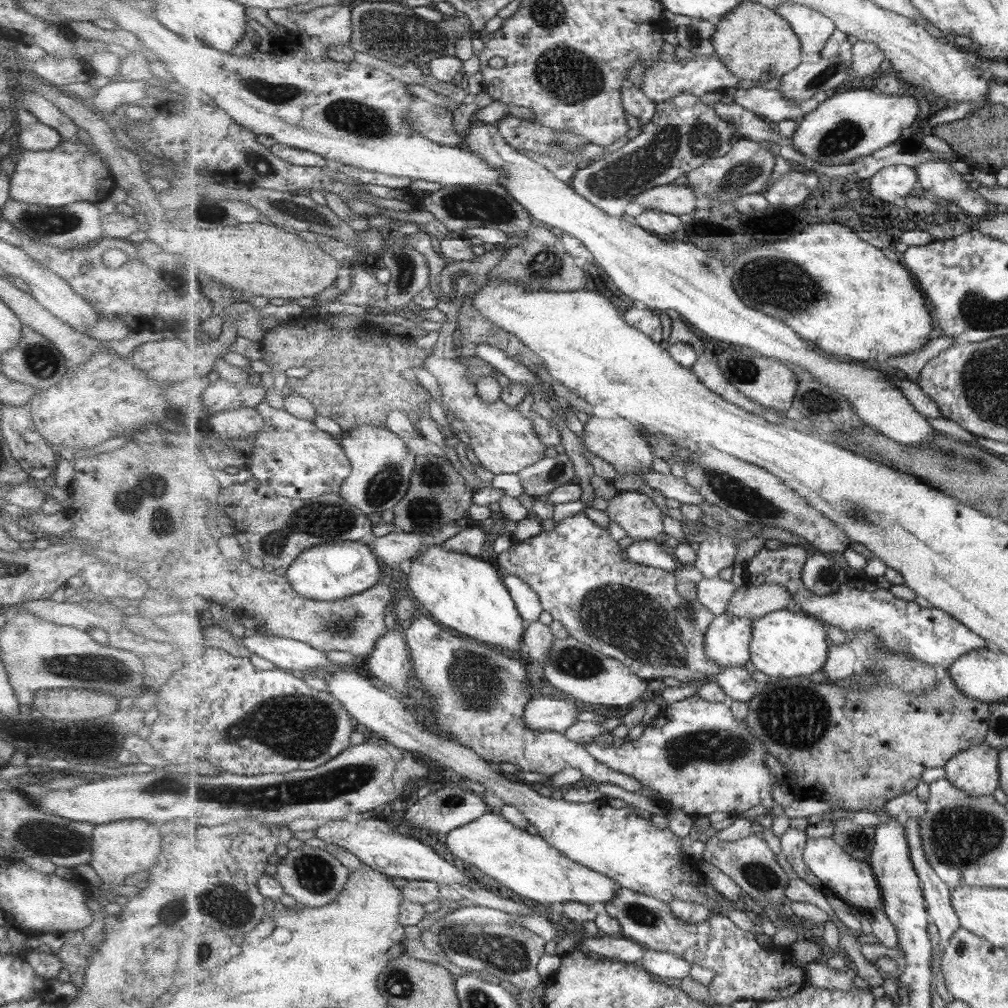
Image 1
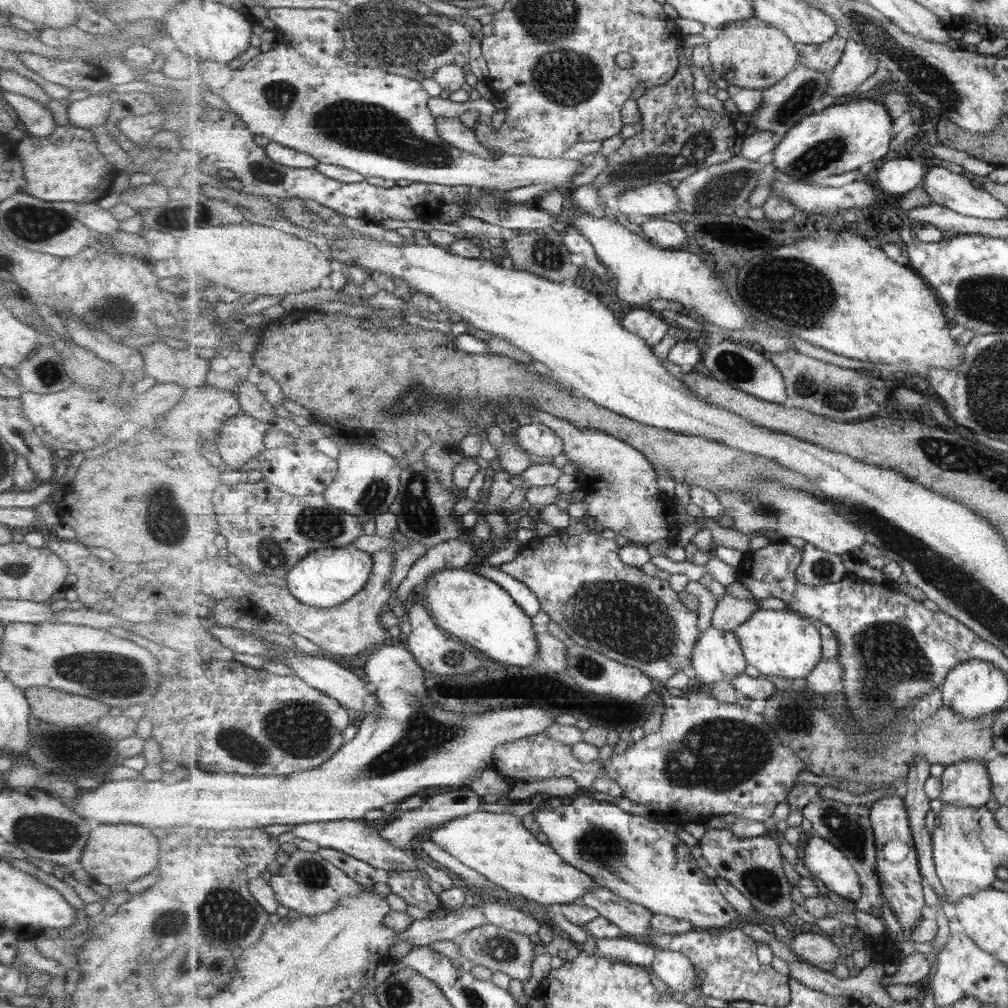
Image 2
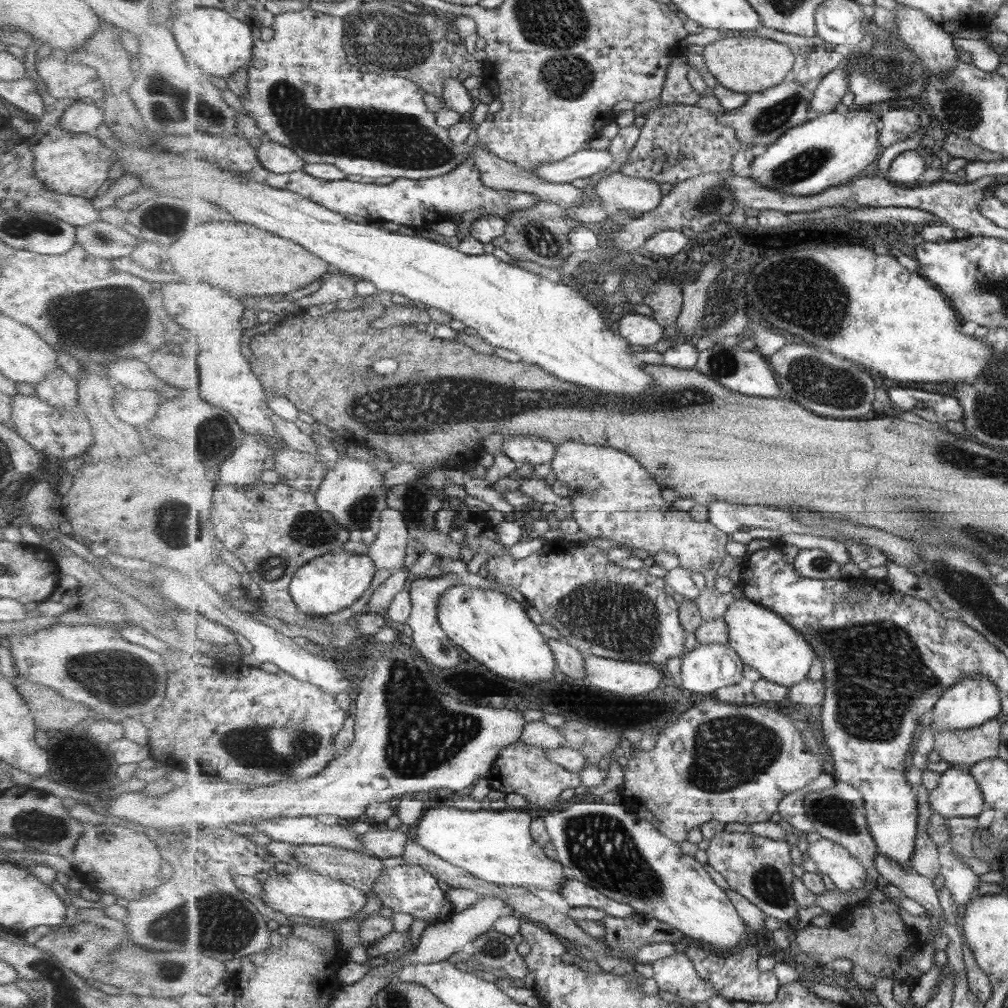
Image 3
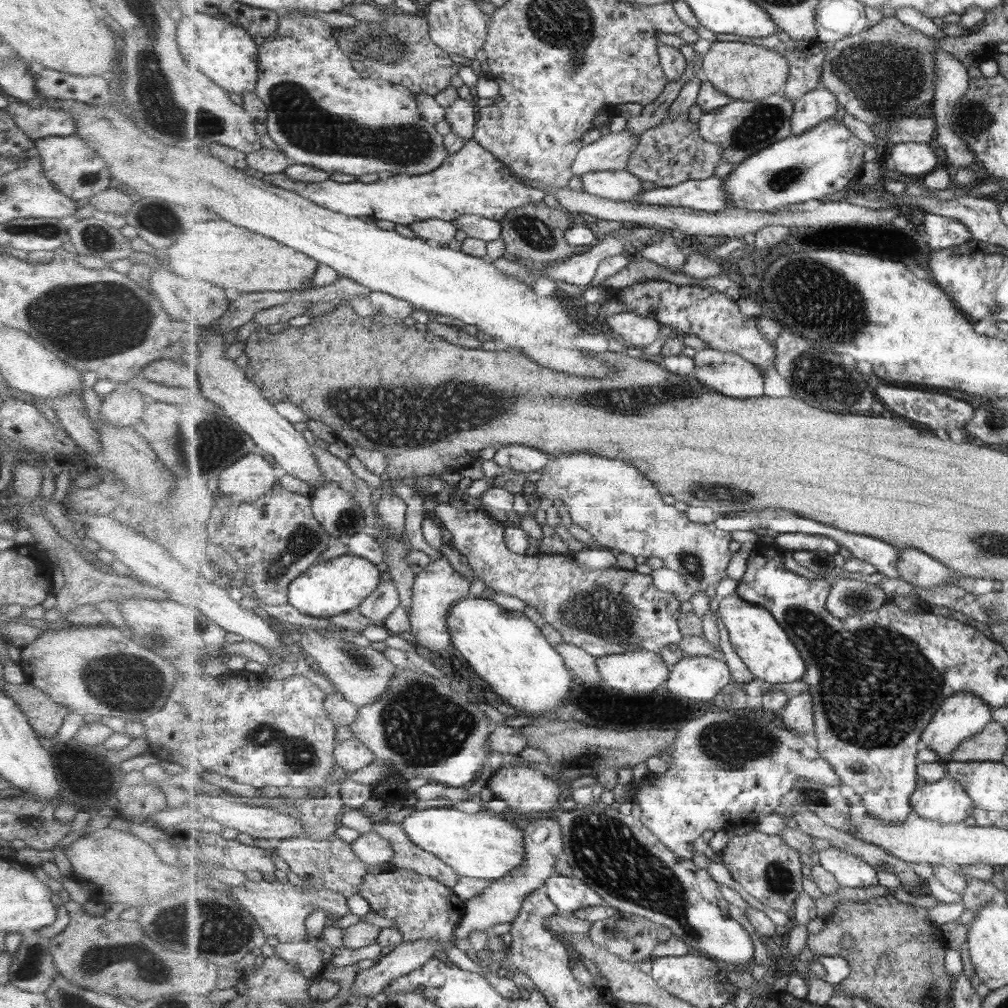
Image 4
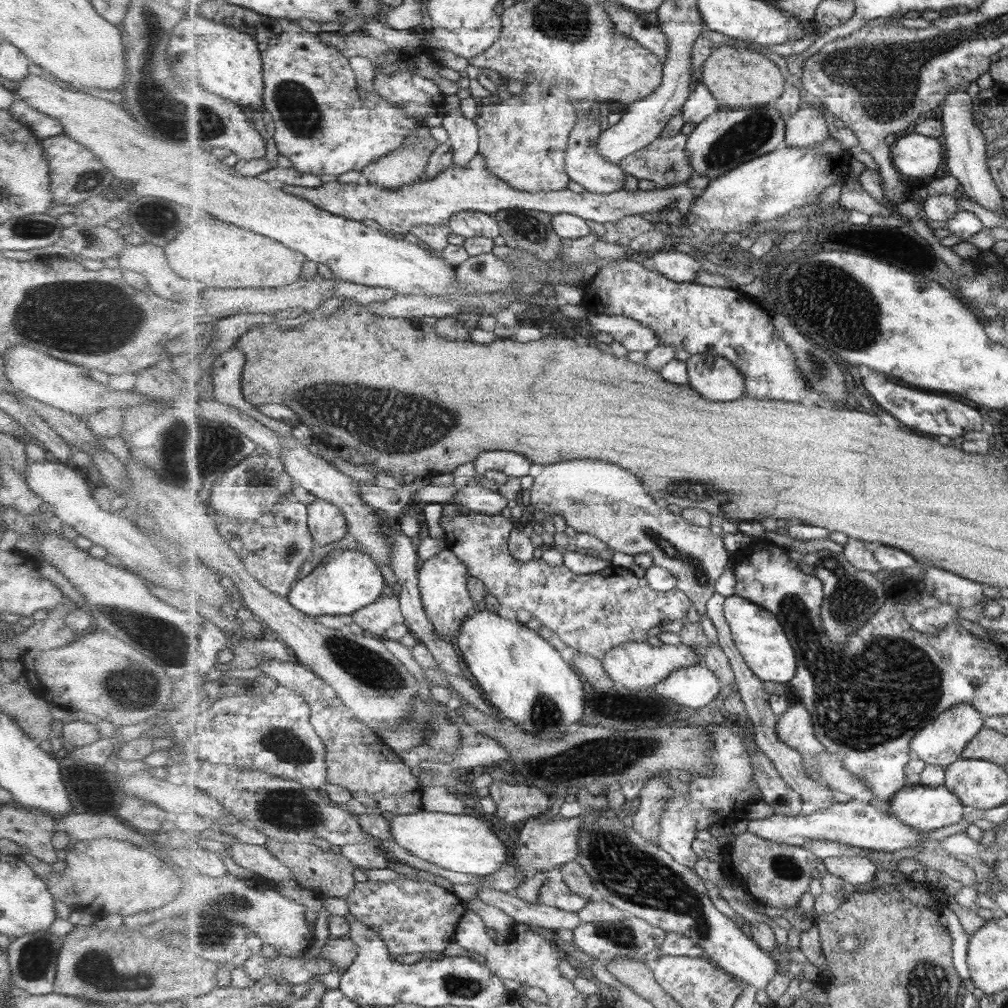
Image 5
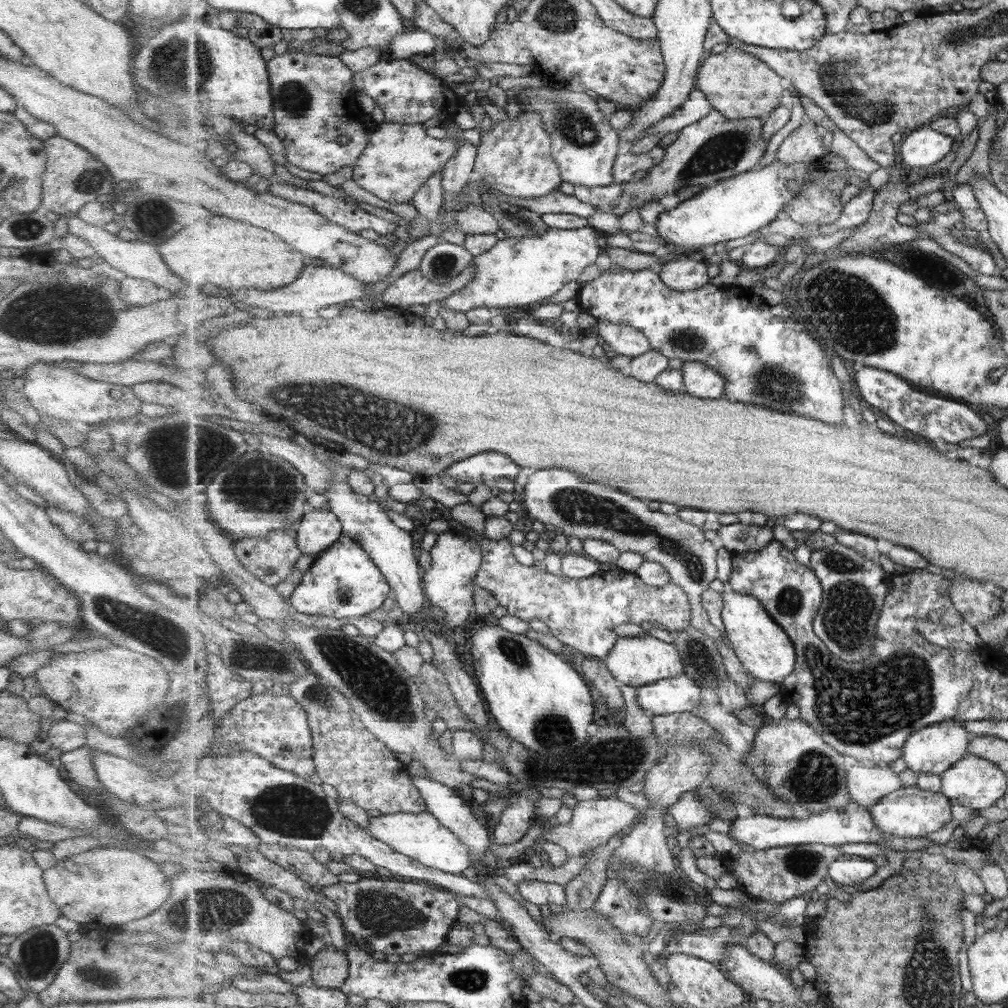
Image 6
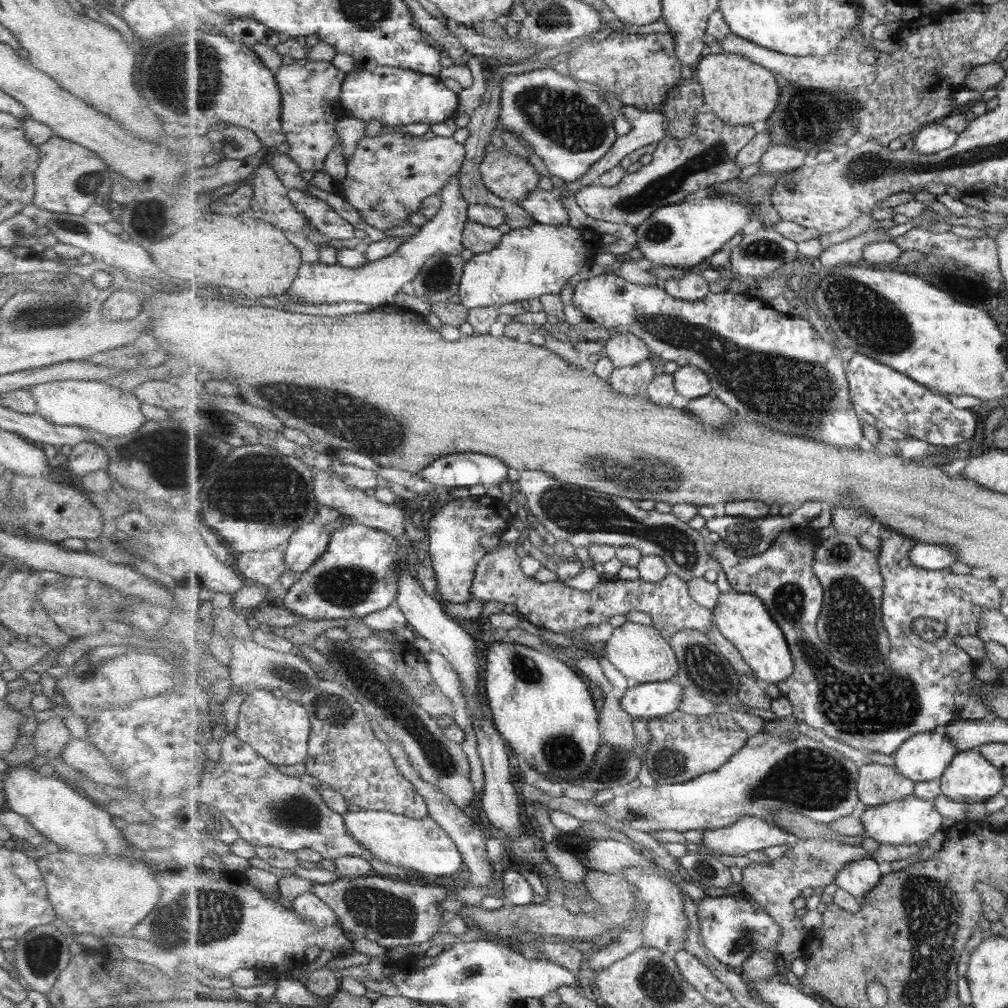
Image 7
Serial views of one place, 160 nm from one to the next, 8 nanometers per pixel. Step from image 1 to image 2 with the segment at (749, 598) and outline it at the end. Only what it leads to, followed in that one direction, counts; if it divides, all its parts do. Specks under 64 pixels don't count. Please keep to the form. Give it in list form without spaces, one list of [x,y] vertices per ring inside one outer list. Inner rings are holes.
[[[726,594],[719,600],[713,613],[712,626],[734,632],[738,626],[750,619],[754,612],[757,612],[757,605],[753,601]]]

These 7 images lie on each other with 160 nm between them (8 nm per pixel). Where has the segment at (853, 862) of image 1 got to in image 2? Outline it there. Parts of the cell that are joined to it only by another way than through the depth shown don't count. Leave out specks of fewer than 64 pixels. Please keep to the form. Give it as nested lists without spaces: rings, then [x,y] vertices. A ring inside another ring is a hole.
[[[814,834],[805,849],[805,863],[822,884],[842,899],[857,902],[862,898],[858,872],[832,841]]]

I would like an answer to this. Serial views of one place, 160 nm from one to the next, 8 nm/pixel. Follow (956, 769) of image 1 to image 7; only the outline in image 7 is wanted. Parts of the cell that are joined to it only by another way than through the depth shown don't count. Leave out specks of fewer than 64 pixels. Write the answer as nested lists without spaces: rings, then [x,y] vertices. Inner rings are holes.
[[[915,794],[905,800],[880,806],[867,806],[862,814],[861,823],[866,835],[880,845],[919,845],[925,843],[937,832],[944,831],[945,818],[937,811],[933,801],[921,800]]]

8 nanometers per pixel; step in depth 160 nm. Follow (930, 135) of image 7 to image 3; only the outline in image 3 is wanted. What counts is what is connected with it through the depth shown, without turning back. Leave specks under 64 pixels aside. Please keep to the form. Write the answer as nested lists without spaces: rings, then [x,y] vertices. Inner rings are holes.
[[[903,149],[902,153],[891,162],[887,176],[900,185],[918,186],[925,170],[927,170],[925,158],[917,150]]]

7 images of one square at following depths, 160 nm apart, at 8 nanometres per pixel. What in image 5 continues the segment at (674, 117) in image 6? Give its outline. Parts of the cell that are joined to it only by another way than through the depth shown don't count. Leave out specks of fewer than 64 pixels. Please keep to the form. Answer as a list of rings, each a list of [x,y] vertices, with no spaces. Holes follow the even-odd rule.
[[[697,81],[693,89],[694,91],[691,93],[689,101],[683,107],[682,115],[685,122],[698,125],[723,107],[702,81]]]

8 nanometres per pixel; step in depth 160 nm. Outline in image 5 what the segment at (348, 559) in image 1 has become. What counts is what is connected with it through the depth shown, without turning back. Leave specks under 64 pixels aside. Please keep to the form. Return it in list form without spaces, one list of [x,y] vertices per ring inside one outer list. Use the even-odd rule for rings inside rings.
[[[338,548],[330,551],[324,560],[325,562],[315,567],[310,574],[296,581],[295,586],[292,587],[292,591],[287,596],[288,601],[301,612],[312,617],[352,615],[370,604],[376,603],[385,594],[383,572],[370,554],[353,549]]]

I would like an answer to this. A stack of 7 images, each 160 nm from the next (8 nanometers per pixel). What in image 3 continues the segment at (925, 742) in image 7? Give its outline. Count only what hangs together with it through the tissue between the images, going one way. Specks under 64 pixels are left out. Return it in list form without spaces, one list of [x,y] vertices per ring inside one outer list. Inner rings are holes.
[[[970,676],[959,684],[952,686],[939,699],[936,707],[930,712],[932,719],[932,734],[935,736],[943,731],[964,731],[980,727],[990,720],[1002,718],[1004,710],[1001,699],[1003,697],[1000,688],[988,676]]]

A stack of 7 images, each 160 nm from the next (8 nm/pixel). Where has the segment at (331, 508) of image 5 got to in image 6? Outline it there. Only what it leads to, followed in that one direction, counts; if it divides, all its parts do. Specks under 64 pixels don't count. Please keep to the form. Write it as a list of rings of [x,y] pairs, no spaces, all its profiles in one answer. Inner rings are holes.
[[[307,509],[297,524],[297,536],[301,552],[316,558],[332,547],[344,535],[339,517],[330,509]]]

